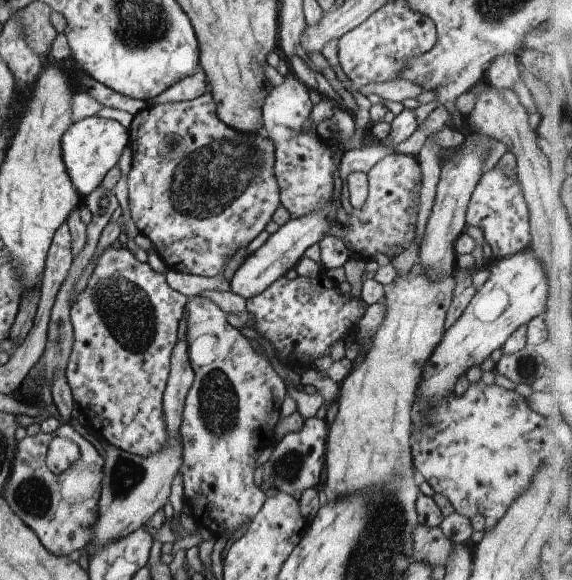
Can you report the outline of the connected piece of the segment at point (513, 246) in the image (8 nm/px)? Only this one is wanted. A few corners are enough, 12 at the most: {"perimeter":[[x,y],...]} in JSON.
{"perimeter":[[500,166],[480,177],[466,222],[496,258],[529,248],[521,185]]}

